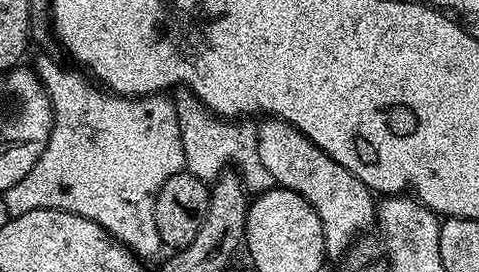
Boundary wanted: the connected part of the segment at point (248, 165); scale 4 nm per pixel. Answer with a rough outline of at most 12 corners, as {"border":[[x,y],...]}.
{"border":[[187,88],[177,109],[188,173],[232,167],[250,194],[274,188],[252,124],[210,113]]}

